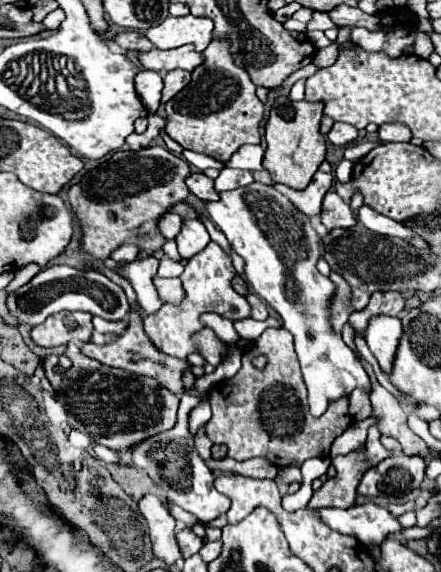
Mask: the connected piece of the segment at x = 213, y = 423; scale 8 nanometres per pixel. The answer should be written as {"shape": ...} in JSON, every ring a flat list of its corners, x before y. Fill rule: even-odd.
{"shape":[[283,327,279,329,265,329,257,341,251,343,251,347,243,353,241,359,241,369,233,379,227,381,225,385,227,393,211,405,211,419,205,423,205,435,217,443,227,447,227,457,235,461,245,461,251,457,265,457,269,459,275,467,287,467,293,461,303,463,309,457,329,457,331,443,335,437,339,437,351,423,349,415,349,397,343,395,343,399,337,399,335,403,329,403,327,411,321,417,311,417,307,411,307,387,303,383,303,375,299,369,299,361,293,349,293,335,285,331],[255,355,267,357,267,367,257,369,253,365]]}

